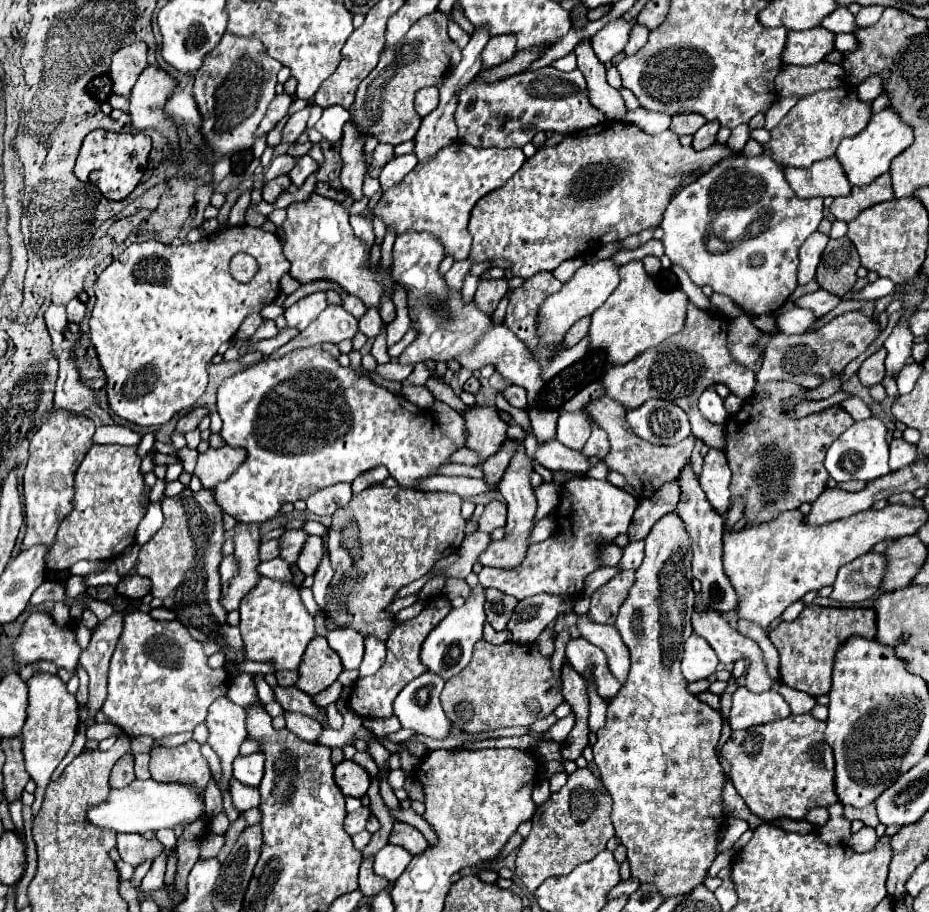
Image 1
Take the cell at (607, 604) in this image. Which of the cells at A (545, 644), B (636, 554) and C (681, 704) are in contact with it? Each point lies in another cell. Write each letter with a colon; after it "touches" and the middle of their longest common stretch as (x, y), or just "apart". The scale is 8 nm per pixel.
A: apart
B: touches (627, 569)
C: touches (626, 598)

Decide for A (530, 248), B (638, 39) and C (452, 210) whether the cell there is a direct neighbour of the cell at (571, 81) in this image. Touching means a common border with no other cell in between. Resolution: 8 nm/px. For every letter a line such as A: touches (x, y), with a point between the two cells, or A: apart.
A: touches (585, 128)
B: apart
C: touches (487, 147)

